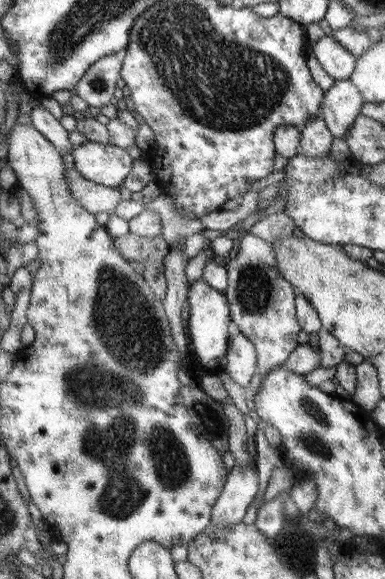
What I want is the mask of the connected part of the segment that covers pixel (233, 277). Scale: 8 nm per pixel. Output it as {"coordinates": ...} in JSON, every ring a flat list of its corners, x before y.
{"coordinates":[[244,234,239,241,239,250,229,259,225,267,228,273,228,286,224,295,231,310,230,321,253,342,257,354,256,373,247,388,247,396,254,399,256,391,263,385,265,375,271,369,283,366,299,344,297,339,302,327,296,318,296,292,291,283,285,281,285,277,279,273,271,244,253,234]]}

